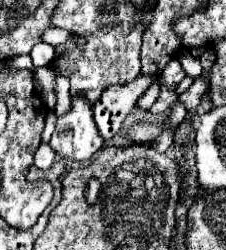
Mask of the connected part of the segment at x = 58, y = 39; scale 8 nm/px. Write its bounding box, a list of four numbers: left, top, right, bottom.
[43,28,71,46]

